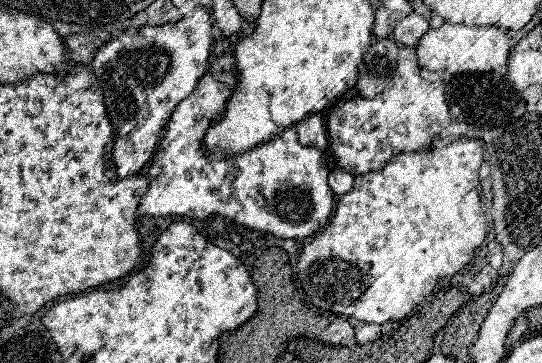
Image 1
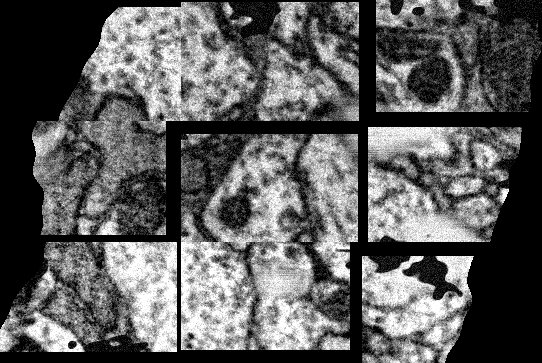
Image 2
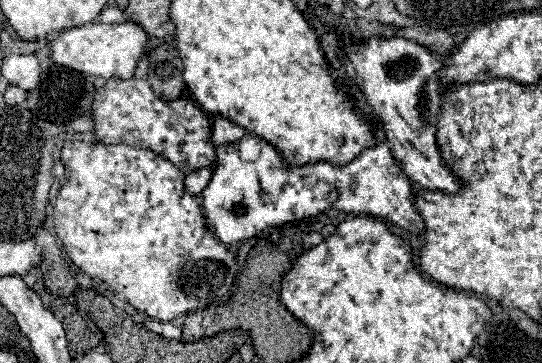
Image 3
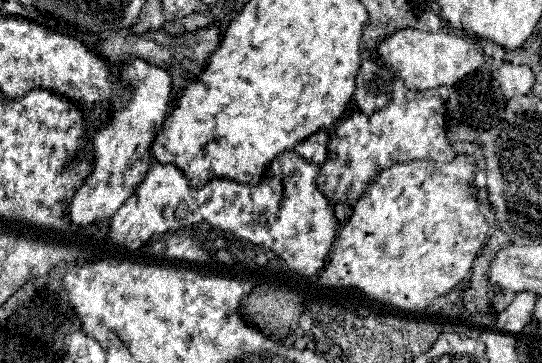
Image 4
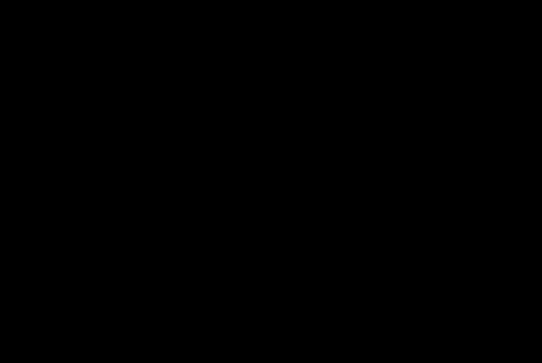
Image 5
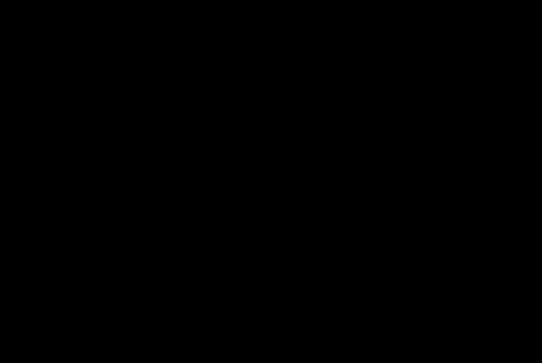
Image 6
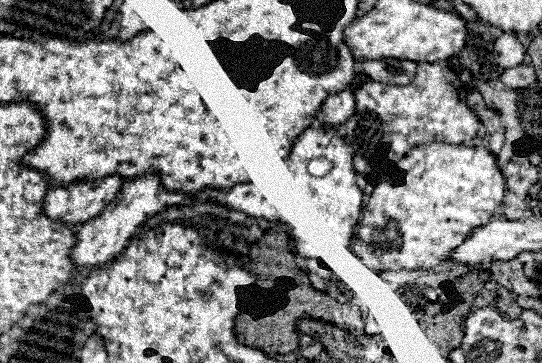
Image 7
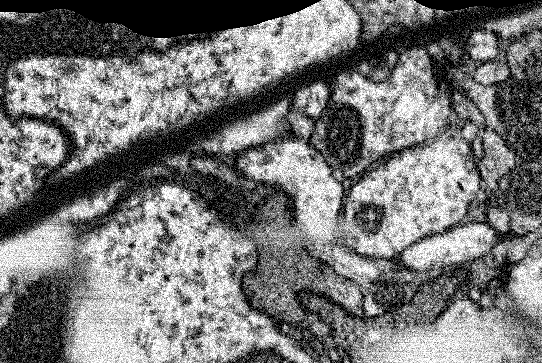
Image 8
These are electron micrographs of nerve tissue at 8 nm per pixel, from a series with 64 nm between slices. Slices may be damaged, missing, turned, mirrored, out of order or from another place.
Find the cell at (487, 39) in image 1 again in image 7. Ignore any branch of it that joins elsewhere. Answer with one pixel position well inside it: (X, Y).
(401, 29)

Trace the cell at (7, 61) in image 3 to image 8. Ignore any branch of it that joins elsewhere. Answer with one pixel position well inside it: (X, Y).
(484, 46)

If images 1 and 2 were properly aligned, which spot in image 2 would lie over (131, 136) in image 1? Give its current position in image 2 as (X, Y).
(350, 60)

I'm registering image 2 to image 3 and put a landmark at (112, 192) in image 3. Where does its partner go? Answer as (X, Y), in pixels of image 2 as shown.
(206, 318)

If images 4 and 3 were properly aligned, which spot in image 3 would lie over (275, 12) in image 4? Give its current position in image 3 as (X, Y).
(263, 0)

